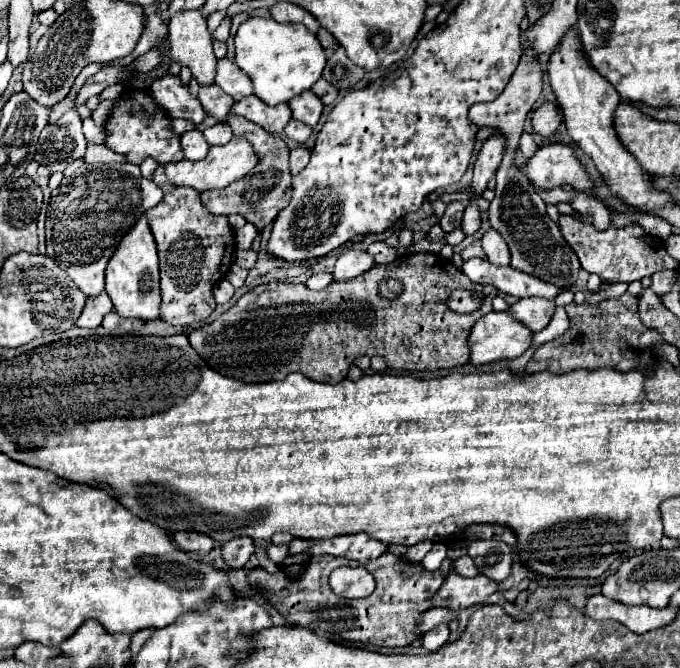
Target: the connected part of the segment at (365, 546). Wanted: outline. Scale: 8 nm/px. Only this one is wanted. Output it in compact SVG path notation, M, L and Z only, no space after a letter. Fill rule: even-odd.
M352 534L352 536L338 536L332 540L316 540L312 542L310 554L332 554L342 556L346 560L356 560L360 564L366 564L368 560L374 560L376 556L386 552L386 544L376 542L374 538L366 534Z

